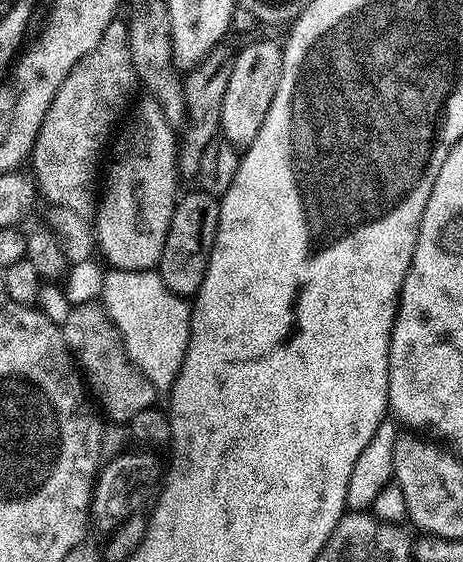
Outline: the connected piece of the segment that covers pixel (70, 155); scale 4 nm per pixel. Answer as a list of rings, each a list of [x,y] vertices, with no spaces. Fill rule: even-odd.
[[[116,19],[108,23],[100,43],[68,71],[48,107],[32,150],[33,176],[41,192],[43,189],[55,197],[55,202],[74,207],[93,191],[94,180],[100,177],[98,164],[102,161],[102,152],[105,149],[107,152],[108,142],[119,124],[118,116],[127,112],[126,100],[133,95],[138,80],[140,74],[132,63],[127,22]]]

